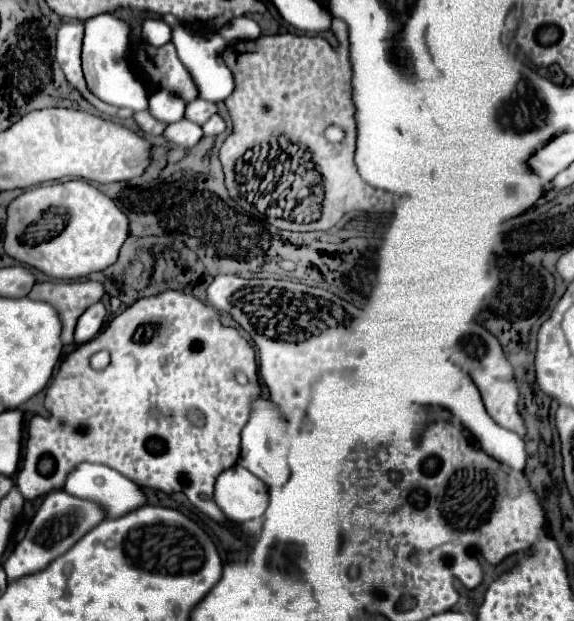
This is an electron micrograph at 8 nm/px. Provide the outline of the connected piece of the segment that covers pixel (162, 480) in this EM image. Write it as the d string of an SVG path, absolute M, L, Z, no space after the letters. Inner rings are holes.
M165 290L157 296L141 298L115 316L105 332L79 346L59 366L45 396L49 418L33 416L29 422L27 456L17 476L19 490L25 498L33 500L51 490L63 488L65 476L77 464L97 462L121 472L141 488L155 488L167 494L185 492L189 502L203 514L221 526L231 528L233 524L213 500L213 488L217 476L237 462L241 430L251 416L251 402L257 400L259 394L261 386L257 378L255 350L235 328L225 328L221 324L217 310L179 290ZM139 328L143 328L143 334L149 338L147 342L135 340ZM99 350L107 350L111 362L105 370L97 372L89 366L89 360ZM235 370L247 374L247 386L235 382Z

